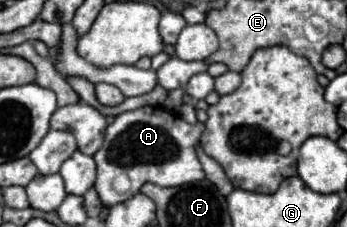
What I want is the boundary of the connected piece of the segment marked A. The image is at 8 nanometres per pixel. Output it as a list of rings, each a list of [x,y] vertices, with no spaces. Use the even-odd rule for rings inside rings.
[[[153,107],[117,115],[105,131],[103,147],[93,157],[97,163],[95,191],[99,193],[103,205],[111,207],[131,199],[143,187],[143,183],[179,187],[201,181],[205,173],[195,155],[195,143],[199,141],[201,131],[201,123],[189,125],[179,115],[173,117],[169,111]]]

